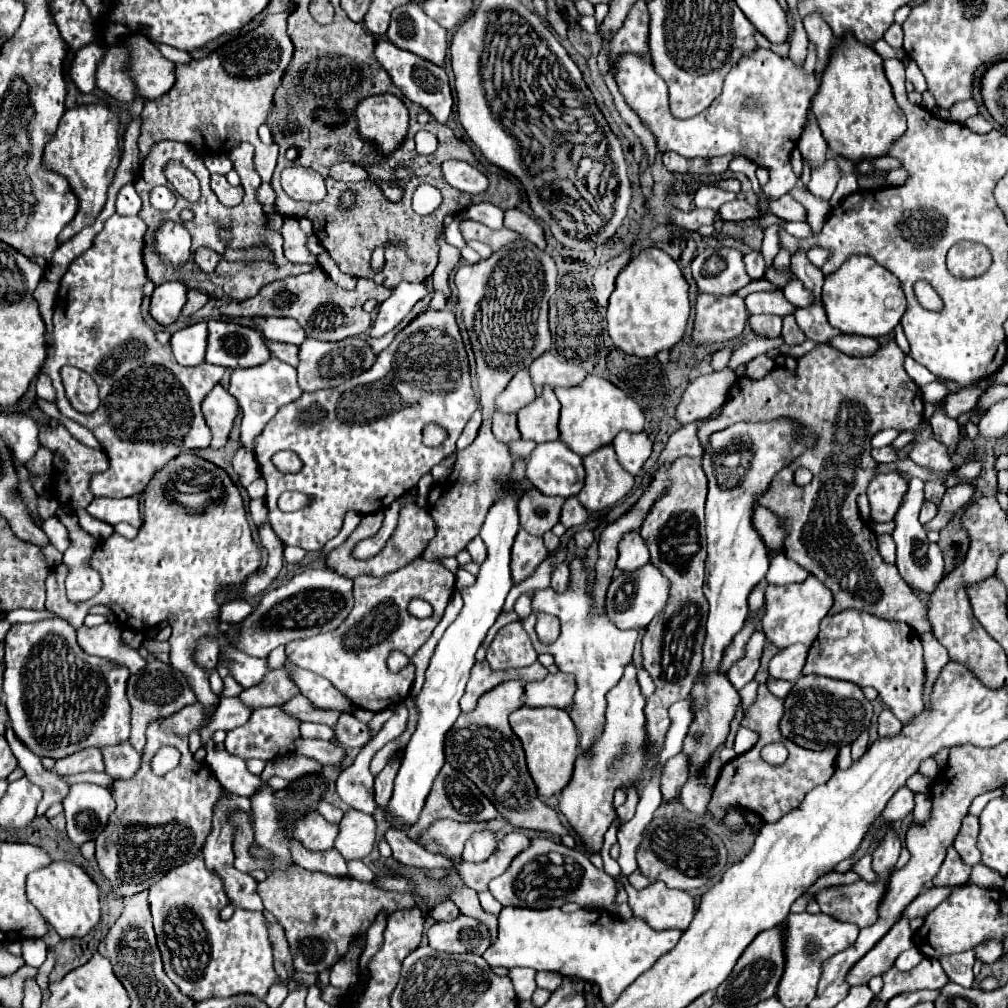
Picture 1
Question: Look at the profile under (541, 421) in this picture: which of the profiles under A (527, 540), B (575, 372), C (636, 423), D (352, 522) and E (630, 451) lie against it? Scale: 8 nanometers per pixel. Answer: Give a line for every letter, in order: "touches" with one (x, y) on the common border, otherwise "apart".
A: apart
B: touches (543, 387)
C: touches (559, 412)
D: apart
E: apart

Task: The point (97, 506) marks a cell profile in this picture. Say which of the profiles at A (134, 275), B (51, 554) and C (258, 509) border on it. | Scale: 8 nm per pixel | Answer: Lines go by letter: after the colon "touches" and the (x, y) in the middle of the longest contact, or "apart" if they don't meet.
A: touches (116, 497)
B: apart
C: apart

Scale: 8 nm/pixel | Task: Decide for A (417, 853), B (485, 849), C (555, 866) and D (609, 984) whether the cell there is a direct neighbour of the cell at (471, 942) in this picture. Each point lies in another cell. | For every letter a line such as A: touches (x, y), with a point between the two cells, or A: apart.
A: apart
B: apart
C: apart
D: touches (486, 949)

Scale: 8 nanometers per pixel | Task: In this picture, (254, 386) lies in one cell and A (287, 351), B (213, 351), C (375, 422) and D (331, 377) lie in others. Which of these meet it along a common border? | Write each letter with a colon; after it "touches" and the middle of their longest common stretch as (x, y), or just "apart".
A: touches (283, 361)
B: touches (253, 366)
C: touches (270, 420)
D: touches (297, 380)

